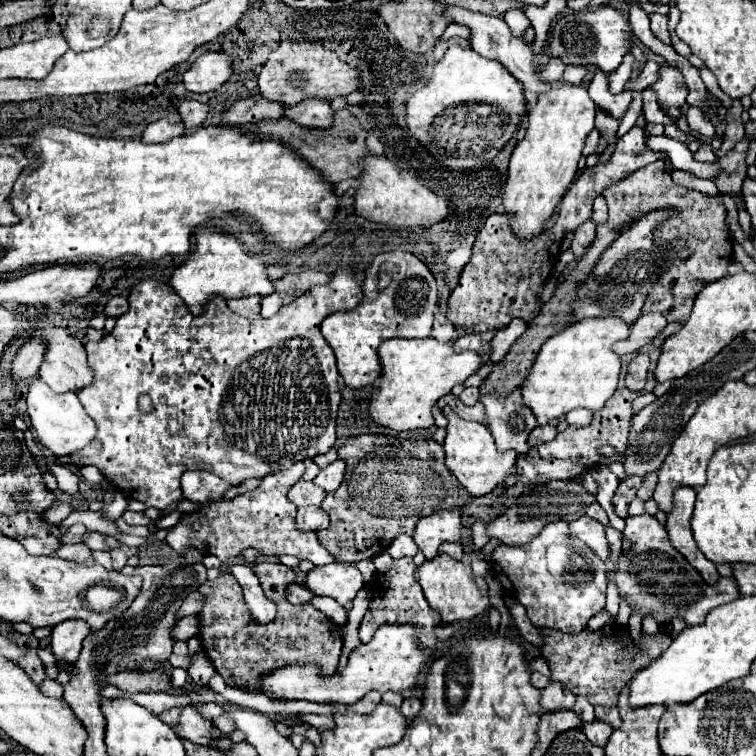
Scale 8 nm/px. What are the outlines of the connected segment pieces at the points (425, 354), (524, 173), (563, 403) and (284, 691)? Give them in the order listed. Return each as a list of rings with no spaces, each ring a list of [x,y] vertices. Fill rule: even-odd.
[[[433,337],[385,341],[381,343],[379,359],[383,377],[379,391],[371,399],[369,413],[373,421],[387,425],[393,431],[431,427],[435,423],[431,409],[437,399],[451,393],[457,383],[465,383],[465,379],[483,365],[483,357],[477,351],[455,351],[455,341],[439,343]]]
[[[583,79],[577,85],[557,85],[551,91],[541,93],[527,111],[529,127],[523,141],[513,149],[503,197],[505,213],[513,215],[513,231],[521,237],[533,237],[543,231],[543,223],[551,217],[575,179],[585,139],[595,127],[597,105],[589,97],[589,83],[591,79]]]
[[[593,317],[569,325],[541,347],[537,363],[523,383],[525,405],[531,407],[539,425],[559,419],[571,409],[585,407],[595,413],[605,405],[605,401],[615,393],[621,373],[621,357],[611,347],[629,333],[631,325],[619,317]]]
[[[383,625],[375,631],[369,643],[361,643],[349,655],[349,663],[343,671],[331,677],[321,677],[317,667],[283,667],[273,671],[263,681],[263,691],[275,699],[305,699],[315,703],[345,703],[351,705],[359,701],[367,691],[375,689],[379,693],[397,691],[403,693],[417,683],[417,675],[431,659],[433,651],[419,643],[419,631],[415,625]]]

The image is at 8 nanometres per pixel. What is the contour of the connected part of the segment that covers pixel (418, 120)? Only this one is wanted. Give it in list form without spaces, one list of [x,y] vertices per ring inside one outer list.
[[[457,45],[447,49],[445,57],[433,65],[433,75],[429,77],[427,85],[417,89],[405,103],[405,121],[411,135],[421,145],[425,145],[425,149],[435,159],[439,159],[439,163],[451,169],[469,169],[485,161],[491,161],[503,149],[503,145],[515,135],[523,113],[523,85],[517,79],[513,79],[513,75],[509,75],[509,71],[505,71],[497,61],[487,61],[481,55],[475,55],[473,49],[461,49]]]

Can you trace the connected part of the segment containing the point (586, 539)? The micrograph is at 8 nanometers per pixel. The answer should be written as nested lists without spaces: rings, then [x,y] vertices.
[[[581,515],[579,519],[569,523],[569,535],[583,541],[601,559],[609,557],[609,543],[605,539],[605,527],[599,521],[587,515]]]

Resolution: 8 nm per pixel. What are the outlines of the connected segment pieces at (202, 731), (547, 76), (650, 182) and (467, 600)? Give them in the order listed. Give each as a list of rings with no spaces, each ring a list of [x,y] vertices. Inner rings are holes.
[[[181,707],[181,715],[179,715],[179,723],[175,725],[175,733],[181,739],[187,739],[195,745],[211,745],[217,749],[227,749],[231,745],[231,741],[227,737],[221,737],[219,741],[211,739],[211,721],[203,719],[193,707]]]
[[[549,59],[549,63],[541,71],[541,79],[547,81],[549,85],[557,85],[561,75],[563,75],[563,69],[565,69],[565,65],[559,59]]]
[[[661,159],[653,161],[651,165],[643,167],[641,171],[635,171],[621,181],[609,185],[603,191],[603,197],[607,199],[609,205],[609,225],[613,229],[625,227],[631,221],[639,219],[641,215],[661,209],[661,207],[675,207],[679,215],[667,219],[661,227],[657,227],[655,233],[655,243],[657,247],[665,248],[672,245],[674,251],[678,252],[677,257],[673,260],[671,267],[662,269],[657,285],[649,291],[649,297],[645,301],[643,313],[653,313],[661,311],[667,321],[687,321],[695,295],[699,289],[709,283],[717,281],[719,277],[727,275],[727,263],[731,255],[731,239],[725,227],[725,205],[711,195],[699,193],[685,189],[681,185],[675,185],[665,171],[665,163]]]
[[[437,555],[431,561],[425,561],[417,573],[415,573],[419,585],[423,587],[425,599],[431,609],[441,613],[441,619],[445,623],[455,623],[455,621],[469,621],[483,611],[489,609],[489,595],[487,589],[481,589],[481,581],[473,575],[469,565],[463,565],[461,561],[455,561],[449,555]]]

